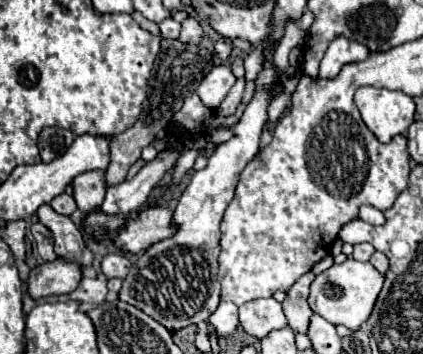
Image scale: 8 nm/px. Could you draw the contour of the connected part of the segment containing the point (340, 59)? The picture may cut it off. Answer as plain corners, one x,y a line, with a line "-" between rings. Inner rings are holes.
338,37
330,43
322,63
320,63
320,77
322,79
332,79
334,75
338,75
338,71
342,69
342,65
346,63
354,63
354,61
362,61
368,55
368,47
356,41
350,41
346,37

